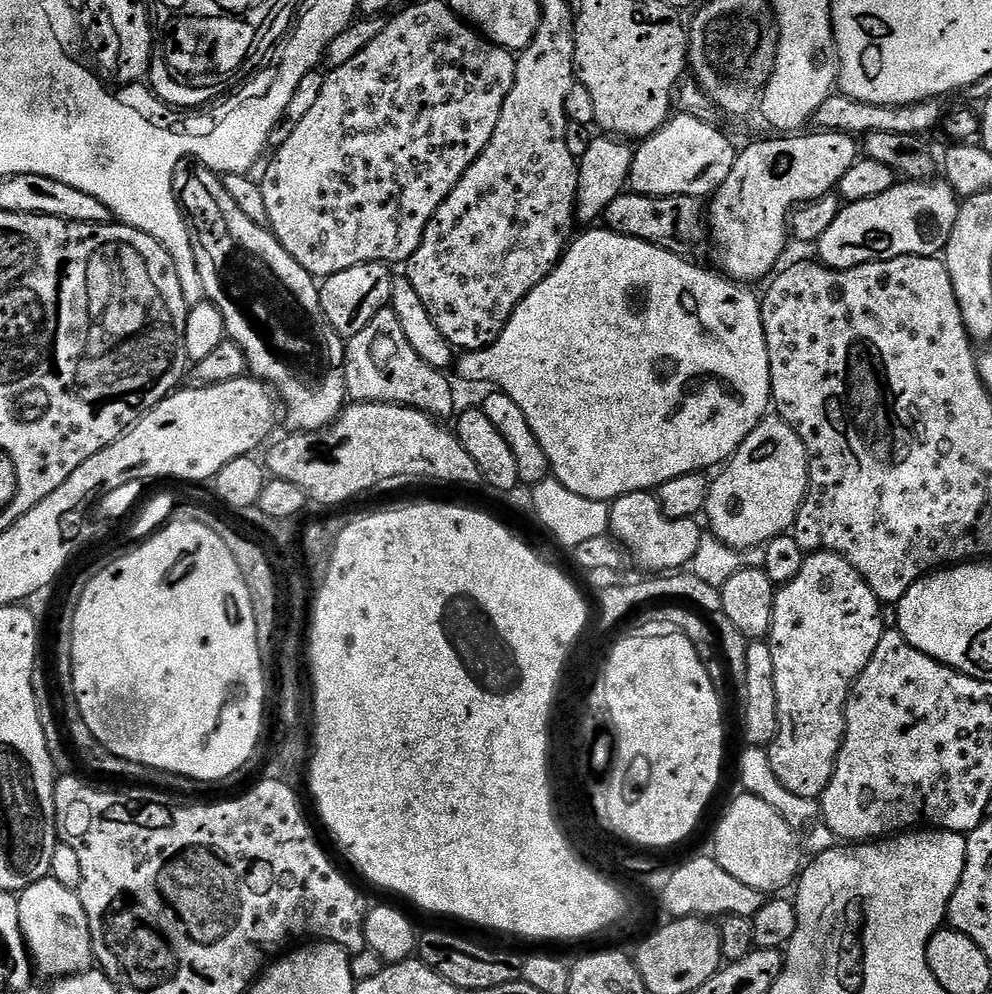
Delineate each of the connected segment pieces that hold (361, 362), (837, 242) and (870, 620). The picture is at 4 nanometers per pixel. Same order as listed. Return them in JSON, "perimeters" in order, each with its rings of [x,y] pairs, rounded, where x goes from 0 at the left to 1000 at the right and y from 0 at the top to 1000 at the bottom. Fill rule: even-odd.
{"perimeters":[[[[389,309],[361,336],[350,339],[347,352],[347,379],[351,402],[361,406],[404,406],[410,410],[420,410],[445,425],[452,425],[461,418],[460,398],[456,395],[456,386],[449,375],[443,370],[433,368],[421,360],[421,355],[413,344],[409,344],[409,336],[405,336],[405,328],[401,328],[401,316],[397,316],[395,309]]],[[[951,179],[904,183],[893,195],[885,195],[885,199],[852,204],[837,231],[822,242],[821,251],[827,257],[826,265],[845,272],[906,258],[947,259],[958,243],[968,207],[964,193]]],[[[820,555],[811,558],[808,573],[794,588],[783,591],[780,602],[780,622],[773,647],[780,661],[780,694],[784,698],[784,734],[772,756],[780,783],[804,799],[804,803],[826,805],[841,779],[843,764],[851,741],[851,711],[859,689],[873,674],[885,646],[891,641],[893,629],[887,604],[877,590],[845,557]]]]}

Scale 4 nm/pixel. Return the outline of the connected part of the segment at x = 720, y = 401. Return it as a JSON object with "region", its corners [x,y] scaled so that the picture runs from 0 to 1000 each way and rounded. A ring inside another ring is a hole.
{"region":[[[612,227],[589,231],[583,237],[572,246],[555,276],[542,288],[538,288],[538,292],[534,292],[531,300],[520,309],[514,324],[510,324],[507,336],[493,350],[467,355],[459,363],[458,374],[472,386],[496,385],[497,391],[518,400],[518,404],[522,404],[526,411],[526,416],[530,416],[534,433],[538,433],[542,445],[546,445],[546,453],[550,453],[555,478],[567,485],[571,493],[587,497],[587,501],[616,505],[632,495],[660,493],[667,485],[675,485],[675,481],[688,481],[688,477],[713,476],[714,471],[725,472],[733,468],[748,445],[752,445],[755,437],[776,414],[776,356],[772,352],[768,328],[767,299],[761,298],[755,287],[736,282],[725,273],[713,274],[697,261],[681,258],[650,241],[628,237]],[[641,298],[649,301],[649,306],[642,310]]]}

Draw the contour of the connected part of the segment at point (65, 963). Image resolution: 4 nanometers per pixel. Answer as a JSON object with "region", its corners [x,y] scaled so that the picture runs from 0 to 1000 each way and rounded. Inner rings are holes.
{"region":[[[51,883],[34,887],[19,898],[18,924],[31,969],[44,982],[59,984],[84,978],[94,969],[93,937],[80,900]]]}

